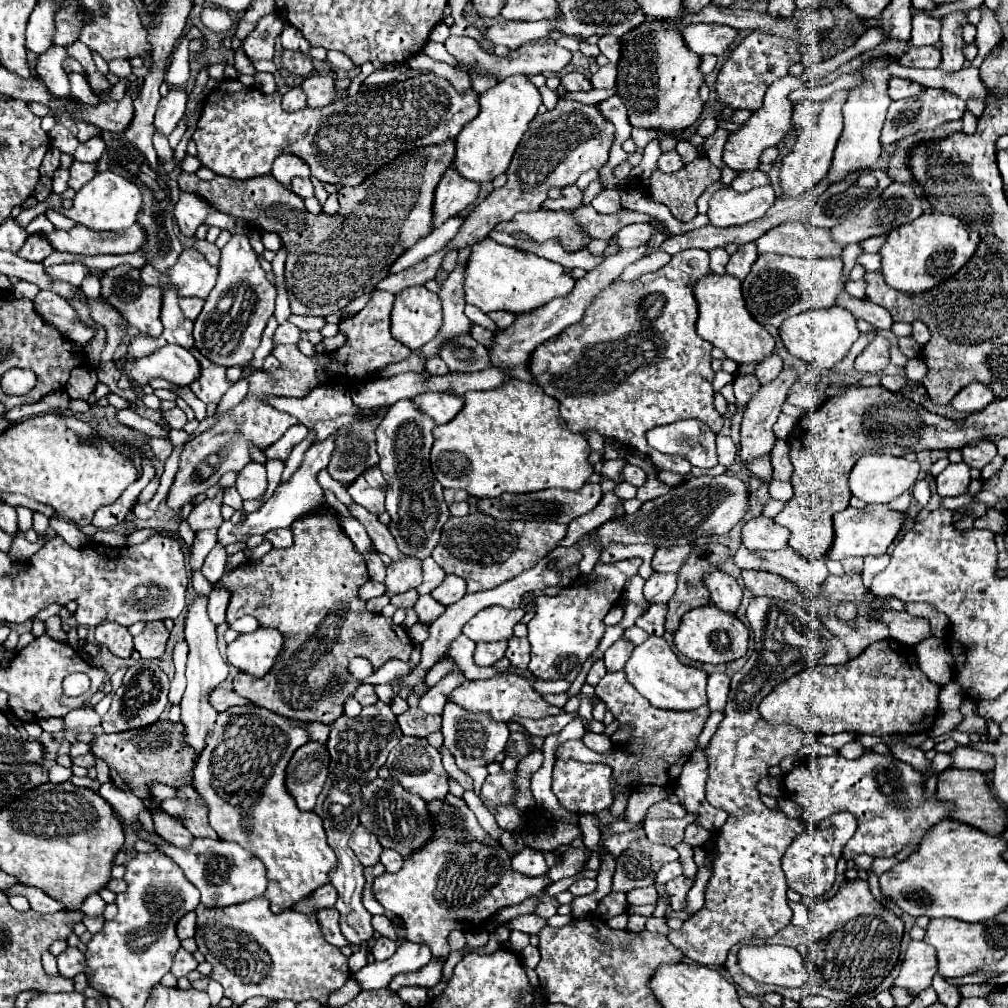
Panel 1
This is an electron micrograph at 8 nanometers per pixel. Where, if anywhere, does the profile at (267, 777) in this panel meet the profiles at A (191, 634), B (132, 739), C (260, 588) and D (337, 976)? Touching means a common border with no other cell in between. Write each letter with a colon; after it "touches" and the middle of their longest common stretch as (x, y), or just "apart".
A: touches (208, 736)
B: touches (192, 770)
C: touches (276, 713)
D: touches (272, 910)

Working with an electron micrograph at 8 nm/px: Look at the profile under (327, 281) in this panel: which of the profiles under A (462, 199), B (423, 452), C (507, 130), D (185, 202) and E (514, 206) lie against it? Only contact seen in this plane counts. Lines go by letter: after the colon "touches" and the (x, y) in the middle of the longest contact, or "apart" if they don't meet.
A: touches (433, 197)
B: apart
C: touches (454, 152)
D: touches (199, 196)
E: touches (381, 280)

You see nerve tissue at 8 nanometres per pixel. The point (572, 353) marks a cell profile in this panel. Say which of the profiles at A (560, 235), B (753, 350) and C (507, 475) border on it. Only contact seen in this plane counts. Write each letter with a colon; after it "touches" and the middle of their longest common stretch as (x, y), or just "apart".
A: apart
B: touches (698, 312)
C: touches (558, 409)

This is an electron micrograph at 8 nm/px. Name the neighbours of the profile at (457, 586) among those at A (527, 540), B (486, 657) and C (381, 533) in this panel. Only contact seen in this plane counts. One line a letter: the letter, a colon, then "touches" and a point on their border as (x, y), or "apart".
A: touches (461, 578)
B: apart
C: apart

